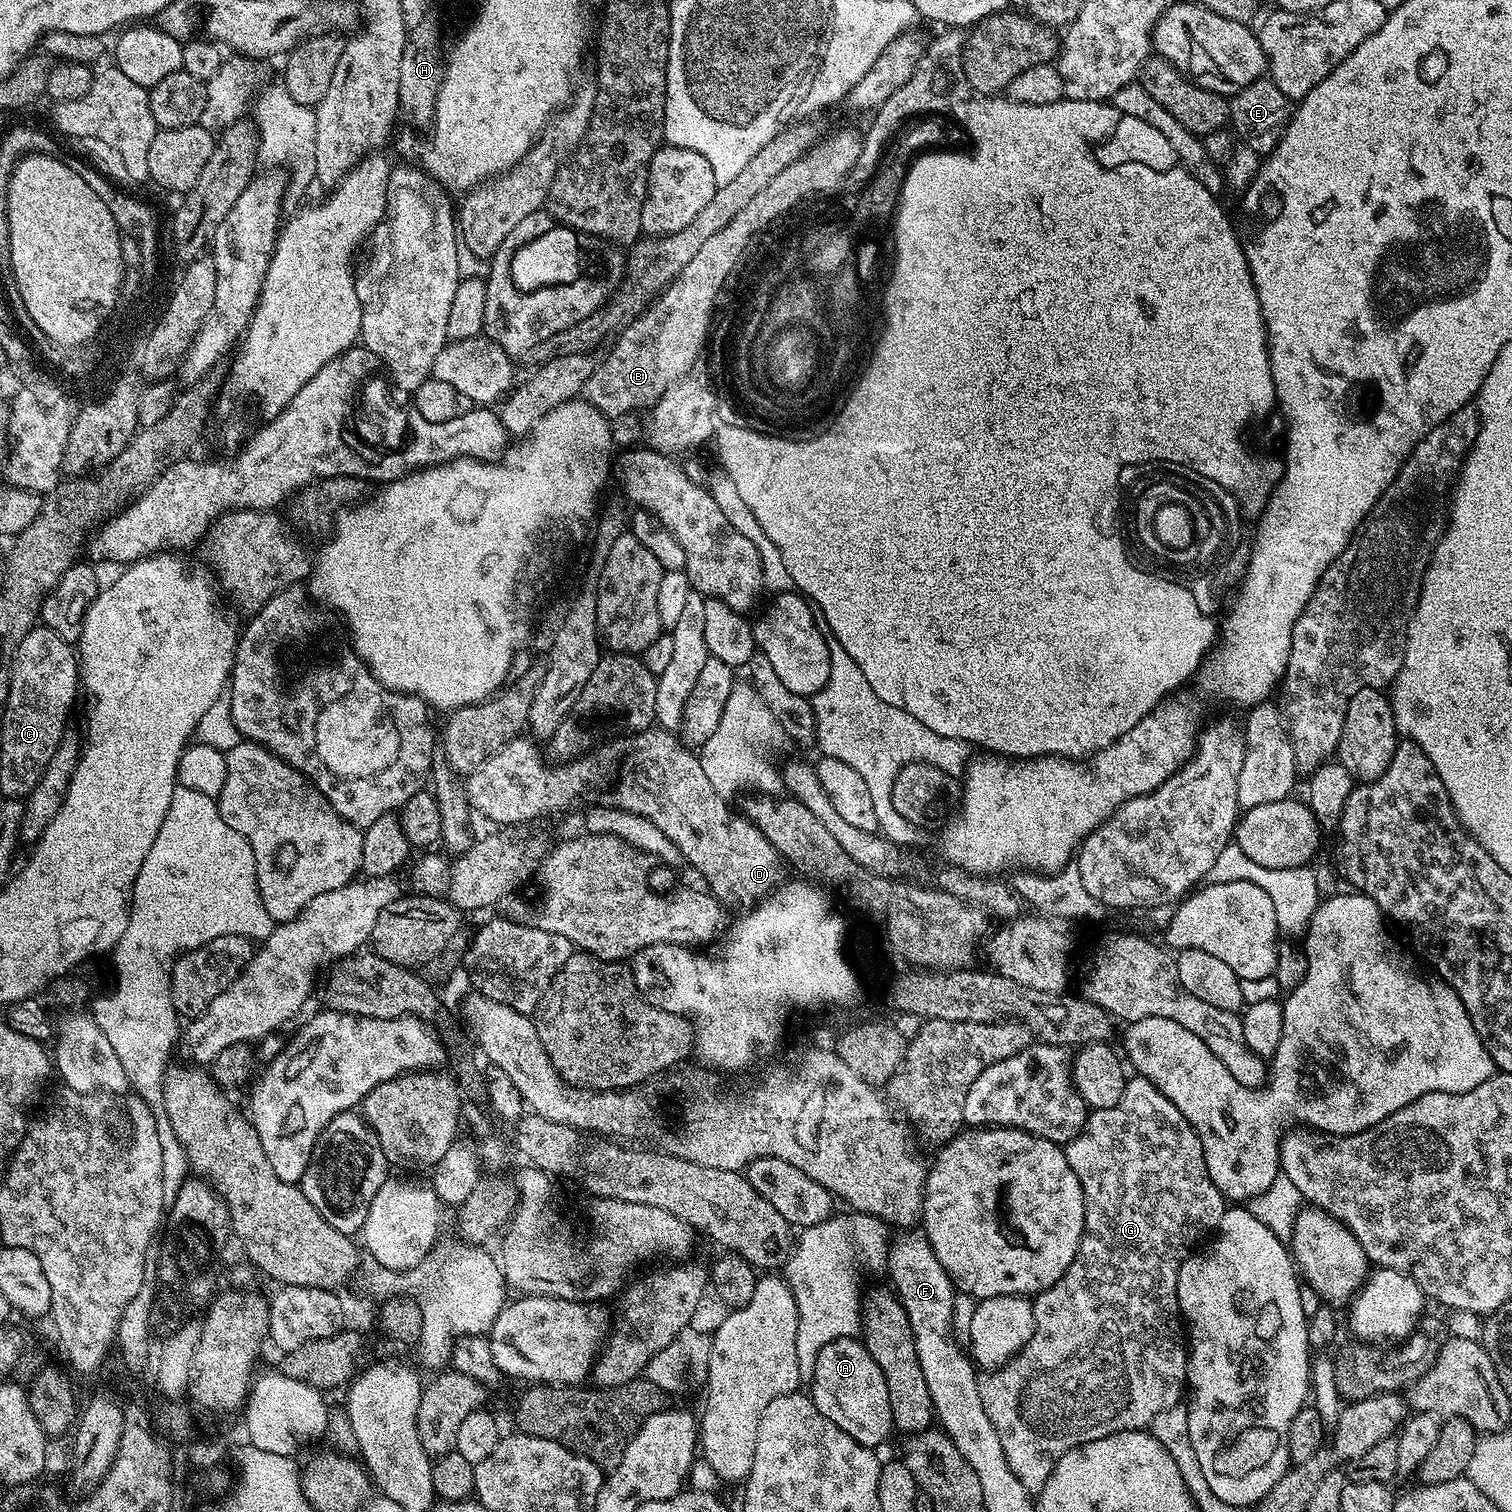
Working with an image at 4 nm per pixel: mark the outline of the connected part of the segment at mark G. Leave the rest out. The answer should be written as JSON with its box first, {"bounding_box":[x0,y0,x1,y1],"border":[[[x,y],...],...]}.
{"bounding_box":[979,1075,1226,1494],"border":[[[1133,1075],[1131,1079],[1127,1081],[1124,1094],[1121,1096],[1116,1106],[1095,1109],[1095,1111],[1089,1115],[1088,1121],[1084,1124],[1084,1128],[1068,1144],[1063,1145],[1063,1149],[1066,1158],[1070,1162],[1070,1166],[1074,1170],[1074,1174],[1078,1174],[1078,1182],[1084,1191],[1084,1237],[1080,1240],[1074,1262],[1070,1262],[1066,1274],[1062,1278],[1058,1278],[1058,1282],[1054,1282],[1054,1286],[1050,1286],[1045,1292],[1041,1292],[1035,1297],[1032,1309],[1034,1310],[1036,1328],[1033,1330],[1032,1336],[1028,1339],[1028,1345],[1026,1345],[1019,1354],[1013,1356],[1008,1363],[1000,1365],[1000,1367],[995,1370],[985,1371],[983,1375],[979,1377],[980,1397],[982,1398],[982,1406],[986,1410],[986,1418],[990,1418],[990,1422],[994,1426],[994,1430],[1002,1442],[1002,1450],[1006,1454],[1006,1462],[1010,1466],[1010,1470],[1018,1478],[1018,1482],[1022,1482],[1022,1486],[1024,1486],[1030,1494],[1038,1494],[1044,1489],[1044,1483],[1048,1481],[1048,1475],[1054,1470],[1054,1466],[1070,1450],[1081,1448],[1086,1442],[1094,1442],[1098,1438],[1106,1438],[1115,1432],[1139,1432],[1147,1429],[1154,1422],[1156,1415],[1162,1414],[1162,1410],[1170,1410],[1170,1406],[1181,1403],[1182,1396],[1180,1396],[1180,1391],[1185,1391],[1188,1378],[1188,1353],[1186,1351],[1186,1332],[1182,1327],[1181,1317],[1178,1315],[1180,1311],[1180,1303],[1178,1302],[1178,1294],[1176,1293],[1178,1290],[1178,1274],[1180,1273],[1182,1262],[1188,1259],[1190,1255],[1188,1243],[1190,1243],[1191,1240],[1198,1239],[1200,1232],[1210,1231],[1209,1233],[1211,1233],[1213,1230],[1219,1229],[1220,1219],[1226,1210],[1226,1198],[1218,1190],[1218,1186],[1214,1186],[1214,1182],[1210,1178],[1208,1167],[1206,1166],[1206,1158],[1204,1157],[1204,1147],[1198,1138],[1198,1134],[1190,1126],[1190,1122],[1186,1122],[1182,1110],[1178,1110],[1178,1106],[1174,1101],[1162,1095],[1161,1092],[1142,1075]]]}

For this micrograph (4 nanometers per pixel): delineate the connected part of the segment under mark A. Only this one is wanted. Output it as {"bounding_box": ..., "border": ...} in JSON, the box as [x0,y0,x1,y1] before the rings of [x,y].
{"bounding_box":[811,1336,893,1450],"border":[[[839,1336],[837,1340],[831,1340],[826,1346],[822,1346],[822,1350],[816,1355],[811,1372],[817,1386],[836,1403],[821,1403],[820,1413],[830,1422],[837,1424],[843,1432],[850,1434],[850,1438],[874,1450],[878,1442],[893,1435],[888,1380],[882,1374],[878,1362],[874,1362],[863,1339]]]}

